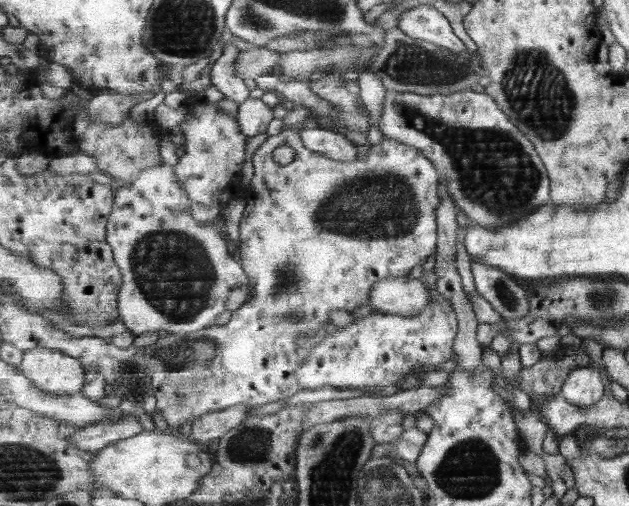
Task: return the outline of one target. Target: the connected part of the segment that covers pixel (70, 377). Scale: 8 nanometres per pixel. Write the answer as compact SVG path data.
M38 347L27 350L20 370L40 389L56 396L76 395L85 386L83 363L58 349Z

